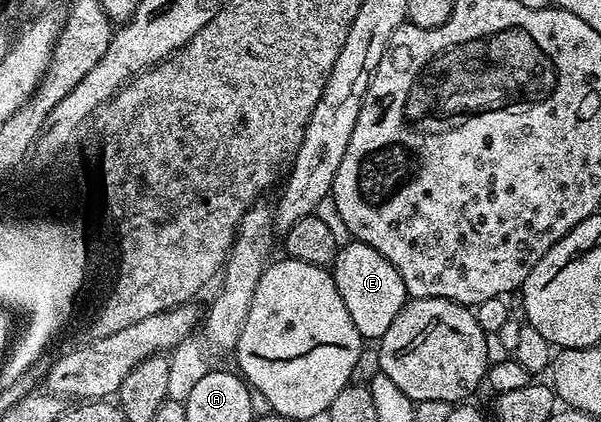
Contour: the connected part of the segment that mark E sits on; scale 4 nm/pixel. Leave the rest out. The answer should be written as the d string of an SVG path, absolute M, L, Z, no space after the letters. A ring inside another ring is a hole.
M353 239L338 252L332 274L347 307L347 315L351 315L351 323L355 323L359 335L362 339L380 339L387 327L395 323L395 315L399 315L407 300L405 284L397 268L383 255L379 255L375 247Z

